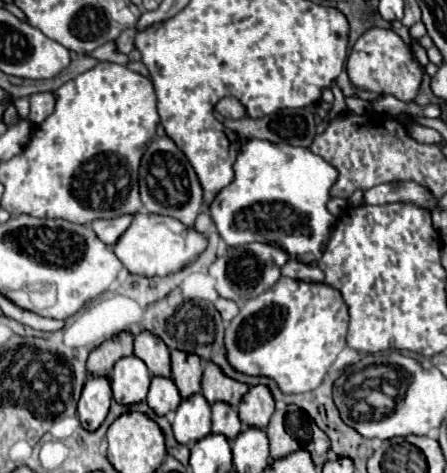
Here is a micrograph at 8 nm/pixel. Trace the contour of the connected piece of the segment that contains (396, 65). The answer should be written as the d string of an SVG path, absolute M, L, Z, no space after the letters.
M371 28L359 36L347 58L347 74L355 88L375 94L391 94L403 102L415 100L423 82L423 68L413 58L409 46L393 30L385 28Z

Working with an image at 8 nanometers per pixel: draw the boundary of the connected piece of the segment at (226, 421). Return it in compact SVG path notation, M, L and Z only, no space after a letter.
M223 402L213 404L211 422L213 422L213 432L223 434L229 440L233 440L243 428L243 422L239 420L237 408L231 408L231 404L223 404Z

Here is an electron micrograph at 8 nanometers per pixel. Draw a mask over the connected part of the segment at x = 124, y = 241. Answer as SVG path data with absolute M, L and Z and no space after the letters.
M139 212L135 214L133 224L127 228L127 232L113 246L113 252L131 274L169 276L189 266L191 260L199 256L205 248L207 248L207 236L197 232L195 228L187 228L183 222L171 216Z

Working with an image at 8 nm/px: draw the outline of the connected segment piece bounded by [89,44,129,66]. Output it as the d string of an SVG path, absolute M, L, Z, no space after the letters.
M103 44L103 46L99 46L97 50L93 50L89 56L93 56L93 58L97 58L97 60L109 60L109 62L117 62L117 64L127 64L129 62L129 58L125 56L125 54L119 54L119 52L115 52L109 44Z

